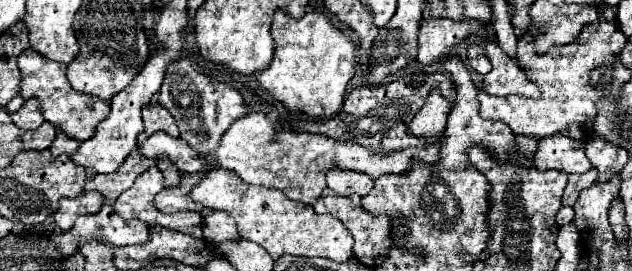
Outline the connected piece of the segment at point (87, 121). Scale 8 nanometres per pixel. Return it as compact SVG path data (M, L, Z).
M31 48L21 52L17 64L19 64L21 76L23 76L21 96L25 100L31 96L37 96L41 100L45 120L59 126L69 138L73 138L77 142L89 140L93 136L93 130L97 130L97 124L103 122L105 116L109 116L109 102L105 102L101 98L91 98L89 94L81 94L69 86L67 76L65 76L67 64L51 62L49 58L45 58L43 54L37 54Z

